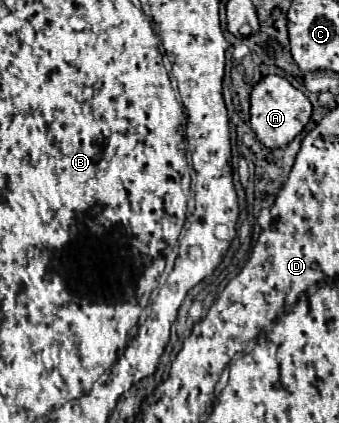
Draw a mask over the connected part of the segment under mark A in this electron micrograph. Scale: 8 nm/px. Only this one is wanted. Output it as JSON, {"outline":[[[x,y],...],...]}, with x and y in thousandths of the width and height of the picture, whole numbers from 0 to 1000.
{"outline":[[[782,180],[770,194],[758,194],[740,213],[735,241],[740,241],[740,303],[758,317],[758,331],[788,350],[847,345],[917,279],[912,232],[876,208],[864,208],[835,180]]]}

